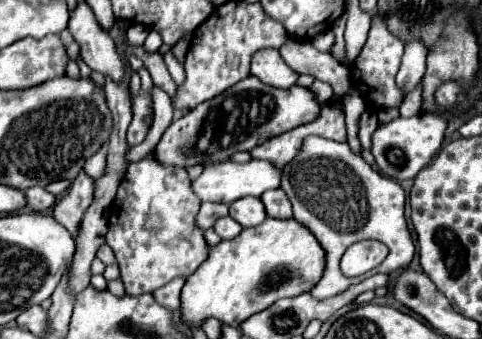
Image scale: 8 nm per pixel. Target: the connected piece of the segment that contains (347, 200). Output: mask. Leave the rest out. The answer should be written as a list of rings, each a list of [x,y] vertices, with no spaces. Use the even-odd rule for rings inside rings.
[[[308,136],[302,142],[298,156],[282,170],[282,190],[294,206],[294,218],[310,228],[326,250],[326,270],[322,280],[310,290],[314,298],[330,298],[344,292],[348,286],[362,282],[364,278],[378,272],[402,270],[414,258],[414,242],[404,218],[406,194],[396,180],[382,176],[372,170],[364,158],[350,150],[348,142],[334,142],[318,136]],[[360,240],[380,240],[388,246],[388,256],[382,266],[370,270],[364,276],[346,278],[340,272],[340,258],[350,246],[350,242]]]

